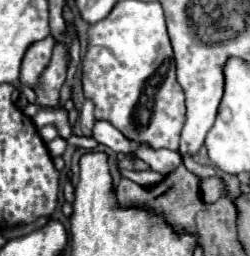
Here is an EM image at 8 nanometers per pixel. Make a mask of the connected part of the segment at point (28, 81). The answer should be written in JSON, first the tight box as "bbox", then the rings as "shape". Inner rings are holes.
{"bbox":[19,36,55,86],"shape":[[[47,36],[43,42],[33,42],[27,48],[27,54],[23,56],[23,62],[21,62],[21,78],[19,78],[21,84],[25,84],[25,86],[37,84],[41,72],[45,70],[45,66],[51,60],[53,46],[55,46],[55,38]]]}

